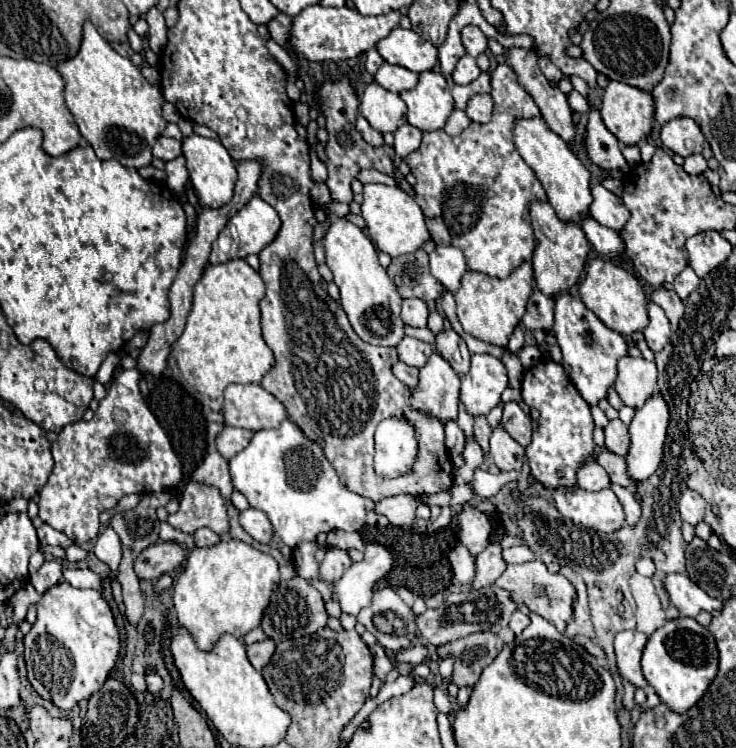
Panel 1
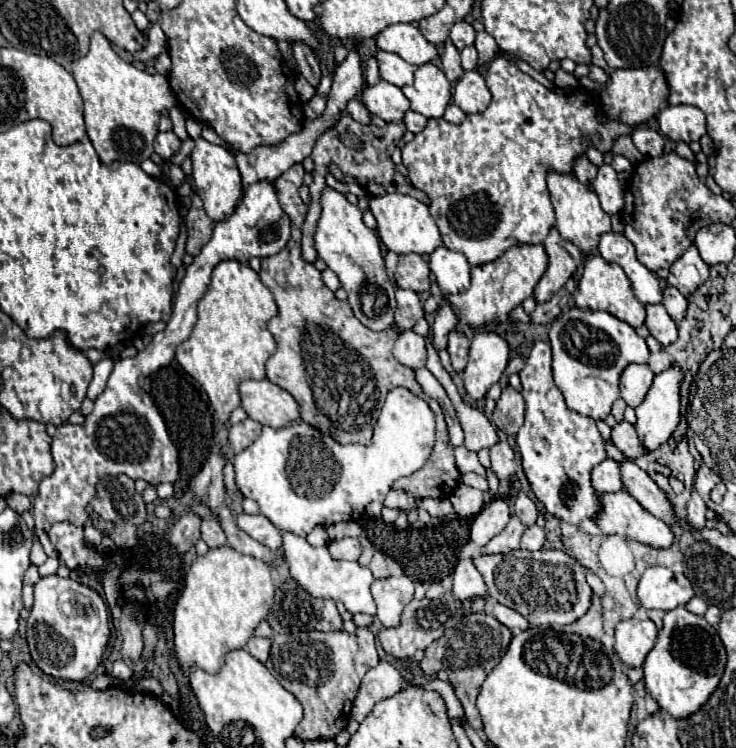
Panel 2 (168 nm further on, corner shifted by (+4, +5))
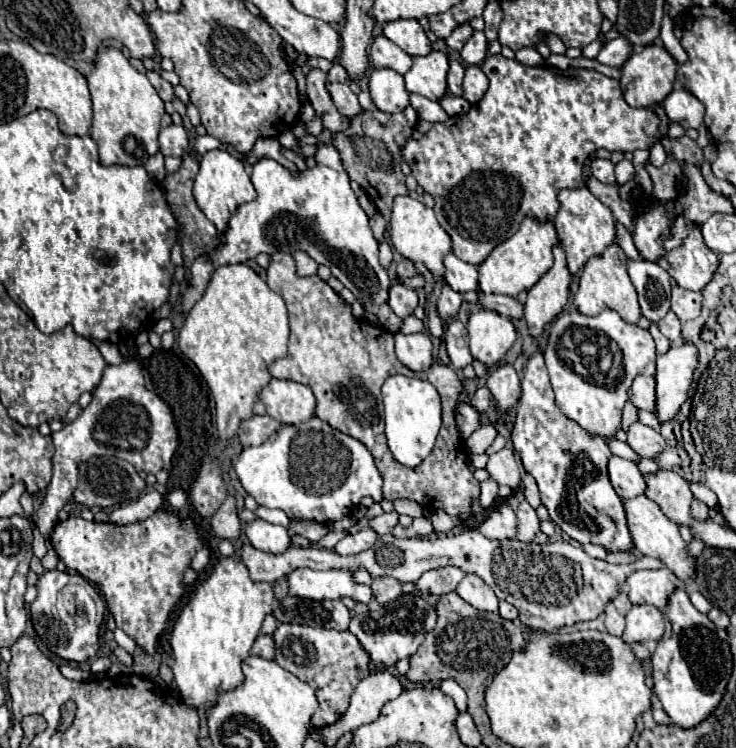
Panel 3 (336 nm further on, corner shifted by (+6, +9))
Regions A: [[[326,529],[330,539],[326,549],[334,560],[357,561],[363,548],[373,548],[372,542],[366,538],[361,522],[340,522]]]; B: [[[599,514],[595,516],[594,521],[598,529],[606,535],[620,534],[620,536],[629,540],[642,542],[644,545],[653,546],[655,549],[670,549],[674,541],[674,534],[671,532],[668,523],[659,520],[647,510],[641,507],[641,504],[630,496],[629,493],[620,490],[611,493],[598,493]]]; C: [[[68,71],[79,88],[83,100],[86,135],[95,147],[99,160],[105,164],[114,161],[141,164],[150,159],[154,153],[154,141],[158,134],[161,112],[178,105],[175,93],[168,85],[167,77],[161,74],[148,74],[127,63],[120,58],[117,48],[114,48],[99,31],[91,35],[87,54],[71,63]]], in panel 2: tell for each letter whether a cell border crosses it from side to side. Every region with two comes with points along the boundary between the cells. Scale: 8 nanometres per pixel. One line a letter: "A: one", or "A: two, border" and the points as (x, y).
A: two, border (330, 541), (340, 537), (353, 536), (363, 547)
B: one
C: one

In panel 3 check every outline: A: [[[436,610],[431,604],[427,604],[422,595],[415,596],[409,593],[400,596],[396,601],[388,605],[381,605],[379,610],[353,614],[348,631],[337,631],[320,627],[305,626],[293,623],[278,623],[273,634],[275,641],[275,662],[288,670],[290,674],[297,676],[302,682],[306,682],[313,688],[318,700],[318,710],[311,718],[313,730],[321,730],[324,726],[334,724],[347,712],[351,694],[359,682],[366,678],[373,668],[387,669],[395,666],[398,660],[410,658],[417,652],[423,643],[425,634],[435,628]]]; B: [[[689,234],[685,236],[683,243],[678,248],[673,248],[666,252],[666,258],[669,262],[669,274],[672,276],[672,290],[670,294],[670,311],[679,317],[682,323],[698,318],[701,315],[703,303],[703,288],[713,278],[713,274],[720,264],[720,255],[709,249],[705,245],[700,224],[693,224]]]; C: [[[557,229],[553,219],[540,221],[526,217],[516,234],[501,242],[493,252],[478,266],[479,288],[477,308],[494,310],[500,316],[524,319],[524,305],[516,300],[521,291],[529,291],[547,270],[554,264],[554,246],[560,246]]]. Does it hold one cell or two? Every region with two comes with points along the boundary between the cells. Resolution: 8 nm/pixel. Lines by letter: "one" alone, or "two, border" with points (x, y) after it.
A: two, border (348, 631), (360, 643), (368, 656), (371, 666)
B: two, border (673, 282), (687, 289), (700, 292)
C: two, border (478, 291), (494, 292), (514, 297)

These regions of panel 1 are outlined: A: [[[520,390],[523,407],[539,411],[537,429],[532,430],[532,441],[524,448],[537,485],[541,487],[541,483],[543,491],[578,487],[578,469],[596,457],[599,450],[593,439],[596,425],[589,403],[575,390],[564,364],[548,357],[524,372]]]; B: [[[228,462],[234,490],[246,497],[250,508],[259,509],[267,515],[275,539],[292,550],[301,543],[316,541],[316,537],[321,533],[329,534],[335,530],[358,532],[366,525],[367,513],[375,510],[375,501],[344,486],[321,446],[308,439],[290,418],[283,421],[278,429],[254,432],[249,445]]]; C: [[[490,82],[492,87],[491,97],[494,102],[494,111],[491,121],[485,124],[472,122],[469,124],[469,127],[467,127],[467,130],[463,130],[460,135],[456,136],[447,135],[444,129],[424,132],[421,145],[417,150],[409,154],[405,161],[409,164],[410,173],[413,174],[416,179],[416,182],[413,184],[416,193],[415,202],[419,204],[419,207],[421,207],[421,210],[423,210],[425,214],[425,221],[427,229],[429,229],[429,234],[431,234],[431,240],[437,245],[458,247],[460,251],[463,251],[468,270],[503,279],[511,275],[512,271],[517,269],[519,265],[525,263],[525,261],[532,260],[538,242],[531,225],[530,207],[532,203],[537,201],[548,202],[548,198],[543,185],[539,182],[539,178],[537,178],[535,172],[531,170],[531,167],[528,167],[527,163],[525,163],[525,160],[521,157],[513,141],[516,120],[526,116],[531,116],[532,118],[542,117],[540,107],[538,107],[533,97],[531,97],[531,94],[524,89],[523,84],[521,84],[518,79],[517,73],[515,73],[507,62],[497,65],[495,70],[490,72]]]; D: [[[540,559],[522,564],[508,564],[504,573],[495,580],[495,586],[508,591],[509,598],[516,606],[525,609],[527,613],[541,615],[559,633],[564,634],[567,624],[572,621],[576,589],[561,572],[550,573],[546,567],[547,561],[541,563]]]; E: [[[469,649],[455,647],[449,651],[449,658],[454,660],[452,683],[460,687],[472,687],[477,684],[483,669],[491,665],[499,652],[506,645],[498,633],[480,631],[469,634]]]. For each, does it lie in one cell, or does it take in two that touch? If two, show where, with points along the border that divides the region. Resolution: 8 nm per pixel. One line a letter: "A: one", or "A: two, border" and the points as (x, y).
A: one
B: one
C: one
D: one
E: one

